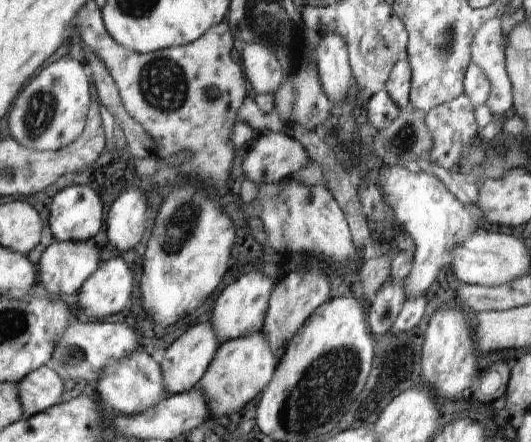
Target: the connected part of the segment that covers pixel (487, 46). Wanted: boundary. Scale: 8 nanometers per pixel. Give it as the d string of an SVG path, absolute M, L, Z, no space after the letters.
M499 19L485 21L470 44L470 62L479 66L489 80L490 91L484 102L497 122L513 106L512 84L506 71L504 48L507 38L501 33Z

